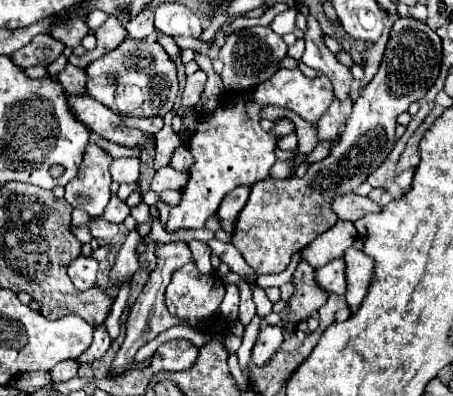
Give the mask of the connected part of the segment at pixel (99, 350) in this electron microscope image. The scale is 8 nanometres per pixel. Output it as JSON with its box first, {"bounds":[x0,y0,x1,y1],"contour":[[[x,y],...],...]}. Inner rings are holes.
{"bounds":[77,324,111,364],"contour":[[[101,324],[95,328],[95,338],[93,338],[93,344],[89,346],[89,350],[85,350],[85,354],[81,354],[81,358],[77,358],[79,364],[91,364],[99,358],[103,358],[103,354],[109,350],[111,346],[111,338],[109,338],[109,332],[107,328]]]}

